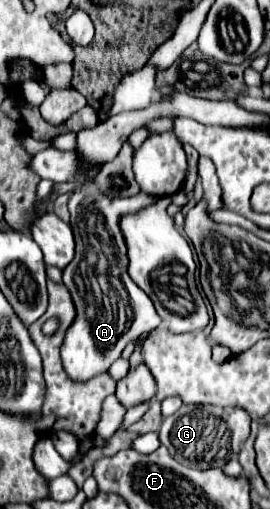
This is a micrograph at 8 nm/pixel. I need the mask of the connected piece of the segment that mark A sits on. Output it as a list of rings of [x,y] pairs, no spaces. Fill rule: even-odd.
[[[96,171],[72,193],[68,203],[72,217],[70,225],[76,237],[76,257],[62,271],[62,281],[72,295],[76,317],[64,335],[60,355],[64,371],[74,381],[88,381],[94,375],[106,373],[110,365],[120,359],[128,343],[136,343],[142,333],[152,331],[162,323],[150,297],[128,277],[126,245],[118,227],[122,215],[136,213],[156,199],[148,195],[148,201],[114,201],[96,189],[94,177]],[[96,283],[100,283],[100,289],[96,289]]]

